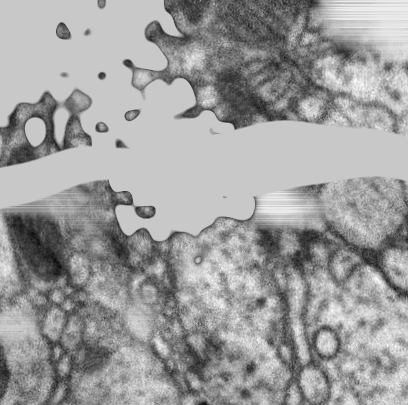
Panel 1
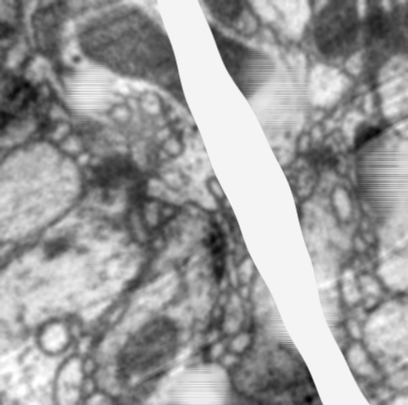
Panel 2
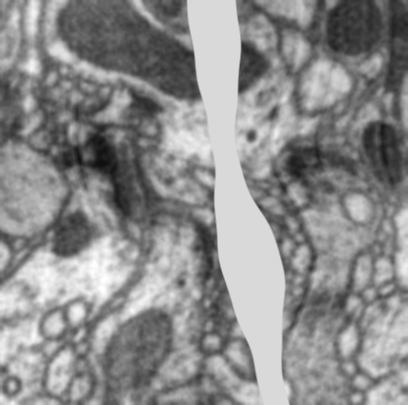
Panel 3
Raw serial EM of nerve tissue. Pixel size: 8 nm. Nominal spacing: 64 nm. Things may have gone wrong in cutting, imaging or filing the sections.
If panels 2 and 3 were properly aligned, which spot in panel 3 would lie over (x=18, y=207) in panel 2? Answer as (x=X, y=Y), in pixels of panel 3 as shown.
(x=19, y=205)

